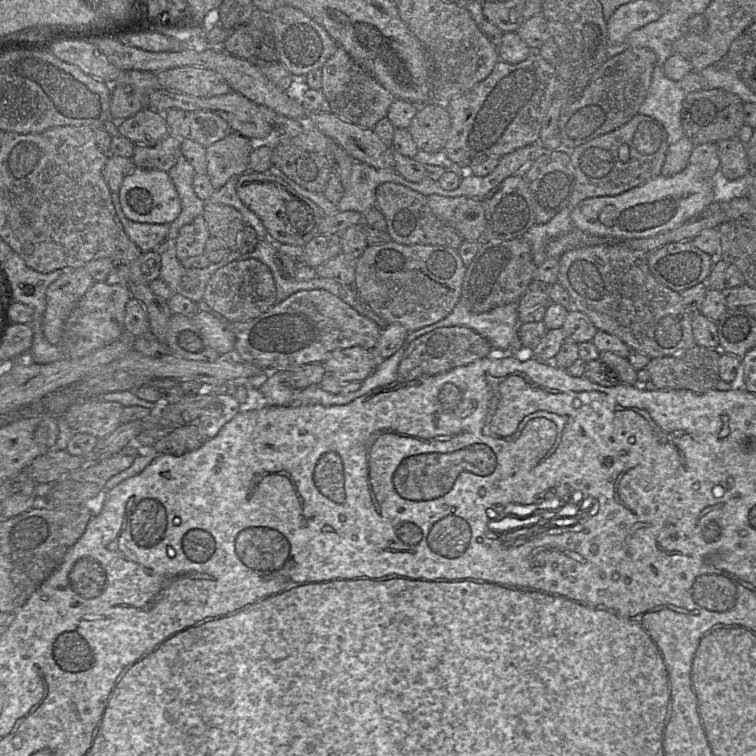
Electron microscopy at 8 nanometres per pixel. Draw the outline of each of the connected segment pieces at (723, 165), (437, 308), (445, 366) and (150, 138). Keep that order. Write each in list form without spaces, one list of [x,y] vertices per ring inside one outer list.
[[[737,138],[721,140],[716,144],[720,158],[719,175],[729,180],[743,178],[750,169],[746,146]]]
[[[392,240],[368,245],[357,258],[353,288],[388,325],[400,324],[410,333],[451,313],[461,297],[466,267],[457,249],[449,246],[402,245]]]
[[[465,326],[436,328],[410,343],[398,366],[398,380],[411,381],[426,376],[443,374],[458,366],[470,364],[493,353],[489,341]]]
[[[151,108],[119,121],[116,130],[134,144],[146,146],[154,146],[170,133],[163,113]]]

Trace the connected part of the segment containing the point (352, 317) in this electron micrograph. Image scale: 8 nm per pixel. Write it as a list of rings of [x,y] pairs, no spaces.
[[[322,289],[297,291],[260,316],[231,325],[235,335],[234,356],[260,367],[266,373],[322,363],[338,349],[358,346],[372,350],[382,332],[375,322]]]

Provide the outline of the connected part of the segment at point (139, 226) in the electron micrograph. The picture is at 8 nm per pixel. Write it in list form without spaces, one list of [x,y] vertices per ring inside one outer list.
[[[111,191],[111,198],[117,217],[122,223],[129,239],[133,241],[142,252],[156,250],[157,246],[168,234],[170,225],[134,222],[125,216],[121,208],[118,193]]]

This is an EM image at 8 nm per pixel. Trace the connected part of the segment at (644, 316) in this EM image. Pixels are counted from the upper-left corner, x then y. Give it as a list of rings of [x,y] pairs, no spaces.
[[[621,245],[572,249],[559,258],[557,283],[569,293],[576,310],[586,314],[597,330],[618,337],[630,350],[651,359],[694,347],[690,318],[680,293],[657,281],[648,266],[649,253]]]

